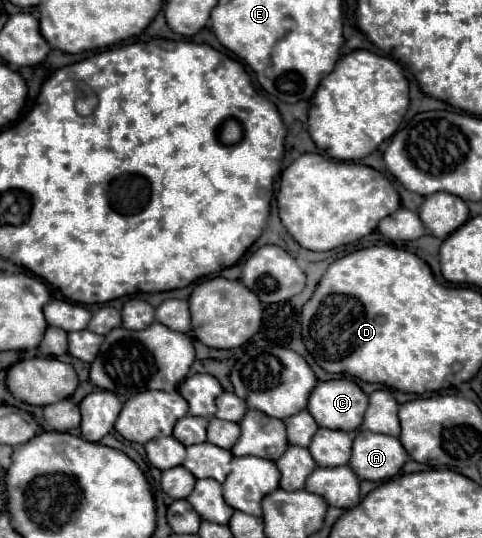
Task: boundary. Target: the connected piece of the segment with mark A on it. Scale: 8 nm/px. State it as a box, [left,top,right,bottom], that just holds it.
[350,430,408,480]

